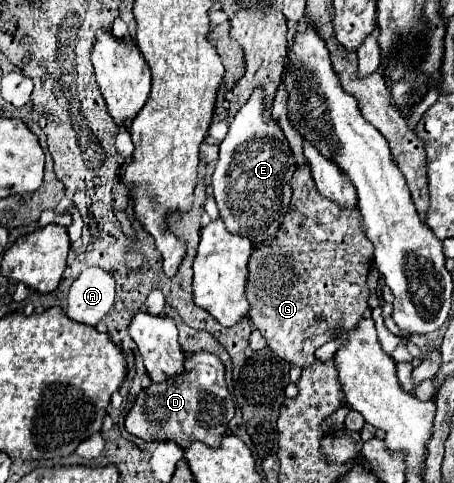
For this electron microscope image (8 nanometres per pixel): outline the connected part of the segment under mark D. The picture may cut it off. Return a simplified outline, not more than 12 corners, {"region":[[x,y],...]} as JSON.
{"region":[[211,352],[137,396],[141,440],[219,446],[235,404]]}

